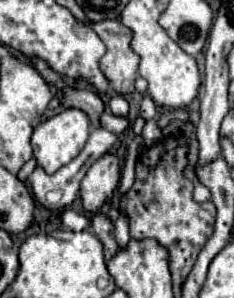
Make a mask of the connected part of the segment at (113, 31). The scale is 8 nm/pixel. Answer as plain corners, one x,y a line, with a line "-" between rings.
117,20
95,22
91,24
91,28
97,32
97,36
107,46
105,56
99,60
101,72
113,84
115,92
121,90
123,80
125,80
125,92
119,92
119,94
125,96
125,94
135,92
139,56
131,50
131,36
133,36
131,30

